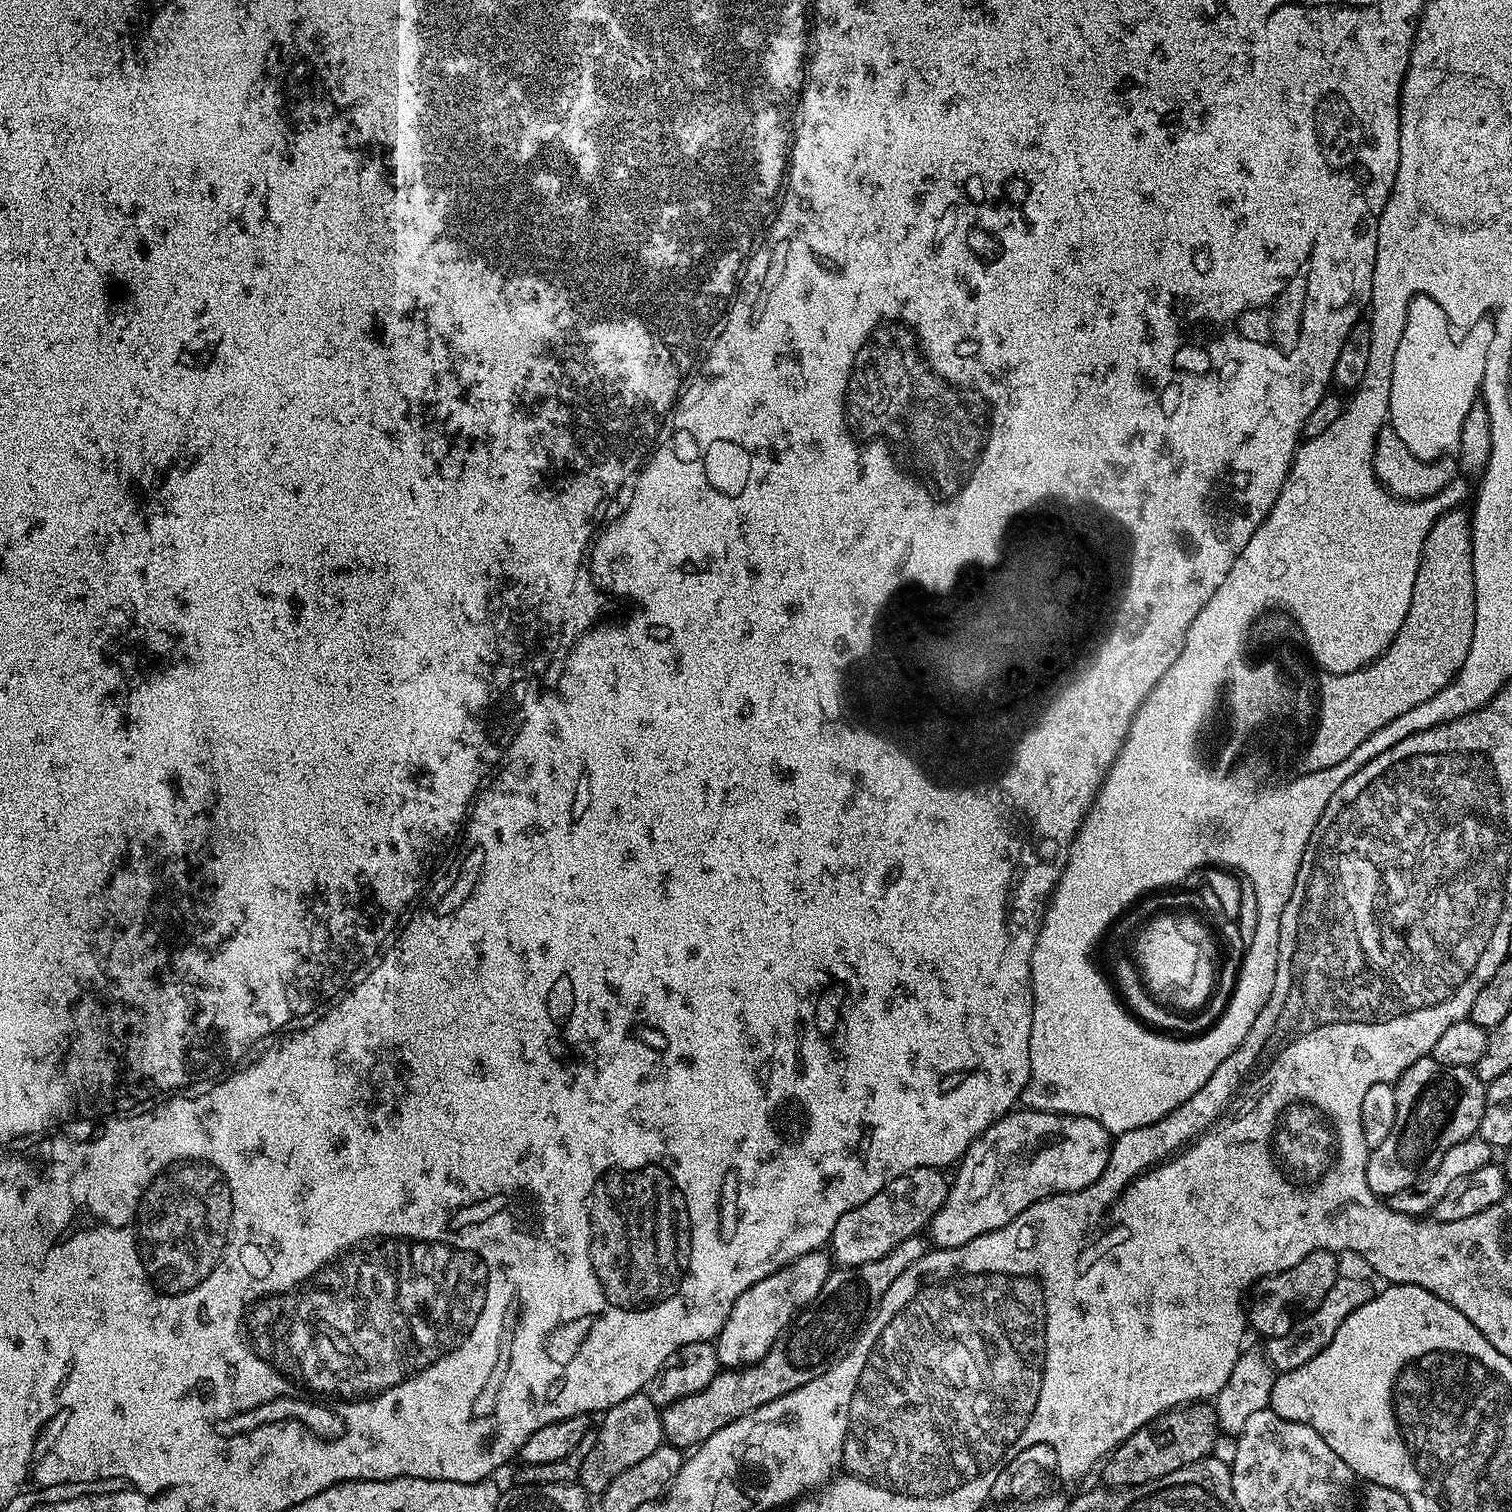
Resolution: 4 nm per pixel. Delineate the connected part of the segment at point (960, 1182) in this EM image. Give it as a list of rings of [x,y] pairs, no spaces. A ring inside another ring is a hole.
[[[1013,1110],[1007,1116],[996,1120],[986,1129],[980,1137],[968,1147],[962,1159],[959,1161],[958,1167],[955,1169],[956,1177],[953,1175],[950,1180],[948,1189],[948,1197],[944,1205],[937,1210],[934,1218],[928,1224],[926,1229],[927,1235],[932,1235],[933,1245],[936,1248],[957,1248],[966,1242],[970,1242],[974,1238],[978,1238],[987,1232],[993,1232],[999,1228],[1005,1228],[1007,1224],[1014,1218],[1018,1218],[1018,1214],[1022,1214],[1022,1210],[1026,1210],[1034,1202],[1045,1200],[1047,1196],[1057,1196],[1063,1192],[1077,1192],[1086,1186],[1093,1184],[1102,1174],[1102,1170],[1106,1170],[1106,1162],[1112,1153],[1113,1137],[1098,1122],[1094,1122],[1094,1118],[1086,1118],[1085,1116],[1059,1116],[1056,1112],[1034,1112],[1031,1110]]]

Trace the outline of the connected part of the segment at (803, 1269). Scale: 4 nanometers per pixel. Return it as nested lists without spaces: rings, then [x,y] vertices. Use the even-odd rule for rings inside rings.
[[[817,1250],[802,1254],[794,1262],[782,1266],[782,1270],[762,1278],[762,1282],[754,1282],[754,1286],[734,1302],[734,1310],[730,1310],[726,1326],[722,1326],[716,1335],[714,1343],[721,1369],[748,1368],[766,1358],[770,1346],[774,1346],[792,1319],[811,1304],[833,1270],[829,1253]]]

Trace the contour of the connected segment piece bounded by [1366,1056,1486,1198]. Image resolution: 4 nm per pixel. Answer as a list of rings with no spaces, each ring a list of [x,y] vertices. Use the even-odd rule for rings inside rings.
[[[1423,1056],[1395,1081],[1394,1126],[1382,1146],[1371,1149],[1366,1162],[1366,1182],[1378,1198],[1387,1198],[1418,1182],[1420,1176],[1442,1162],[1450,1146],[1477,1135],[1482,1122],[1485,1084],[1472,1068],[1443,1068],[1431,1056]]]

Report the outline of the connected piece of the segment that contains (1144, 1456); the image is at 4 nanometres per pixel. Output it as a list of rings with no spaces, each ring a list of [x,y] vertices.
[[[1193,1402],[1163,1412],[1154,1423],[1145,1424],[1108,1453],[1099,1469],[1100,1476],[1104,1479],[1101,1481],[1113,1490],[1139,1489],[1139,1484],[1144,1484],[1147,1480],[1161,1480],[1166,1474],[1174,1474],[1174,1470],[1211,1456],[1217,1438],[1216,1410],[1211,1403]]]

